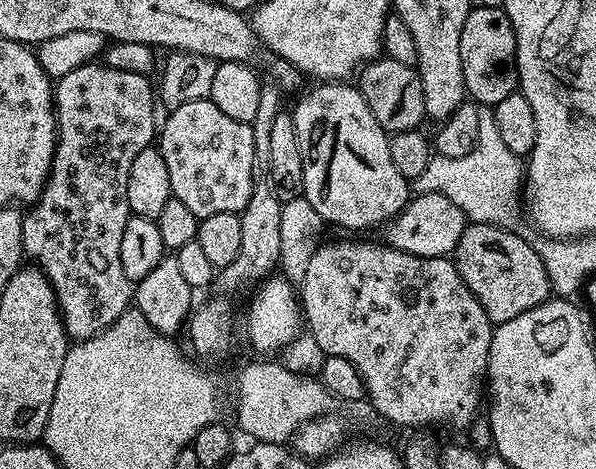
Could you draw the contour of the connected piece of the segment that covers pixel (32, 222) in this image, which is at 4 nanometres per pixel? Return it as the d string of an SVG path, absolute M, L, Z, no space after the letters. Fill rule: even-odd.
M87 65L78 67L72 73L64 76L63 79L57 80L54 87L54 113L58 121L58 133L54 140L54 156L50 166L50 176L46 179L40 197L22 216L22 249L25 258L48 277L58 302L58 309L62 313L62 324L66 327L66 334L74 341L96 337L96 333L108 329L108 325L115 323L132 303L132 284L128 277L124 277L124 265L120 265L120 241L124 238L124 225L128 225L131 217L130 206L128 205L128 172L132 170L133 159L145 147L151 146L156 139L156 123L154 127L156 87L155 84L153 87L149 83L150 81L147 76L140 73L114 71L111 67L105 65Z

